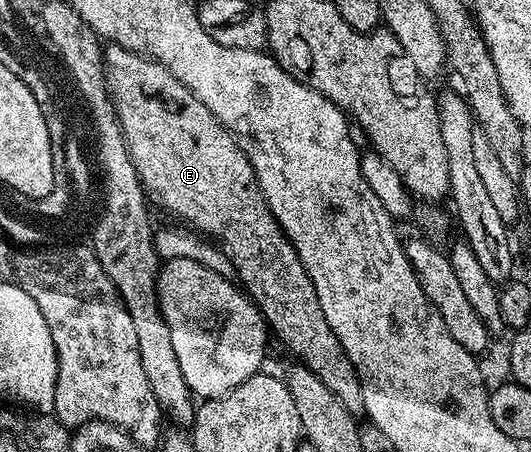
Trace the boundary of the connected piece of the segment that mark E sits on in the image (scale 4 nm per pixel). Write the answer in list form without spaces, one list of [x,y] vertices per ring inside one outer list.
[[[111,45],[104,50],[103,62],[106,64],[107,94],[110,95],[111,102],[115,105],[115,115],[119,119],[119,127],[123,130],[123,140],[127,142],[127,153],[131,158],[131,164],[135,166],[135,172],[139,175],[139,180],[146,194],[152,200],[155,198],[169,214],[176,215],[179,219],[184,219],[188,223],[188,225],[186,224],[188,228],[210,237],[223,249],[225,254],[228,255],[229,260],[233,261],[238,275],[238,282],[246,291],[251,302],[258,307],[259,314],[262,315],[263,322],[267,324],[270,334],[274,338],[276,335],[296,355],[295,359],[300,364],[303,364],[315,373],[325,383],[326,388],[340,398],[341,404],[345,405],[345,409],[351,415],[356,417],[362,416],[364,414],[363,398],[361,397],[361,385],[359,384],[357,373],[353,369],[353,365],[349,361],[349,357],[345,353],[341,341],[337,341],[337,333],[333,333],[333,329],[329,329],[329,321],[325,321],[325,313],[321,309],[321,301],[317,301],[317,289],[313,285],[313,281],[309,277],[305,265],[301,265],[298,253],[293,249],[290,241],[287,240],[286,233],[279,228],[279,223],[273,217],[273,213],[261,193],[257,177],[251,168],[251,162],[245,157],[245,153],[239,147],[239,143],[234,135],[225,129],[225,125],[221,125],[221,121],[217,121],[217,117],[213,117],[213,113],[209,113],[209,109],[205,109],[205,105],[201,105],[201,101],[197,101],[197,97],[193,97],[193,93],[189,93],[189,89],[185,89],[185,85],[181,85],[181,81],[177,81],[177,77],[173,77],[173,73],[169,73],[167,67],[162,67],[154,59],[146,55],[139,55],[136,51],[130,51],[124,47]]]

